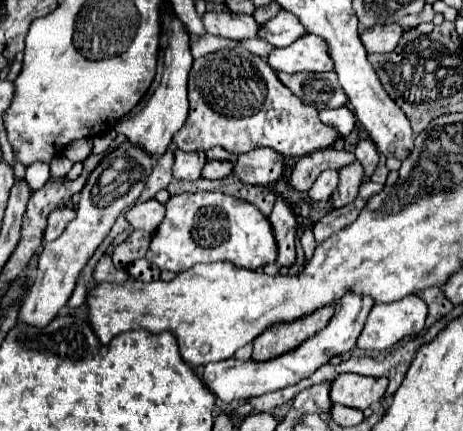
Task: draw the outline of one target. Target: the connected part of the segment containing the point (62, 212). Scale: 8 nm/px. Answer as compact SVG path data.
M72 208L52 210L50 216L48 216L48 228L46 228L46 232L44 232L44 242L52 242L52 240L56 240L56 238L64 232L66 224L68 224L74 216L76 216L76 212L74 212Z

